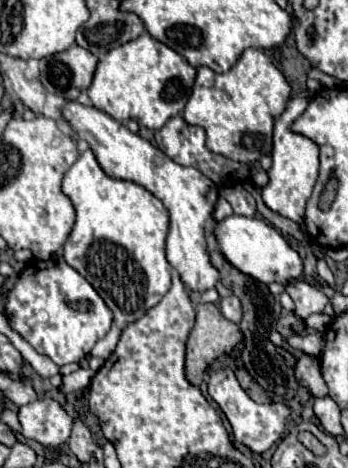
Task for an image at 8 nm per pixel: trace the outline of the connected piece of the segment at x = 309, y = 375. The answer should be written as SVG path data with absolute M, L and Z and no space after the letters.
M301 354L295 362L295 376L297 376L297 384L301 384L313 398L321 398L327 396L327 388L325 388L325 380L321 376L319 370L319 360L313 354Z

